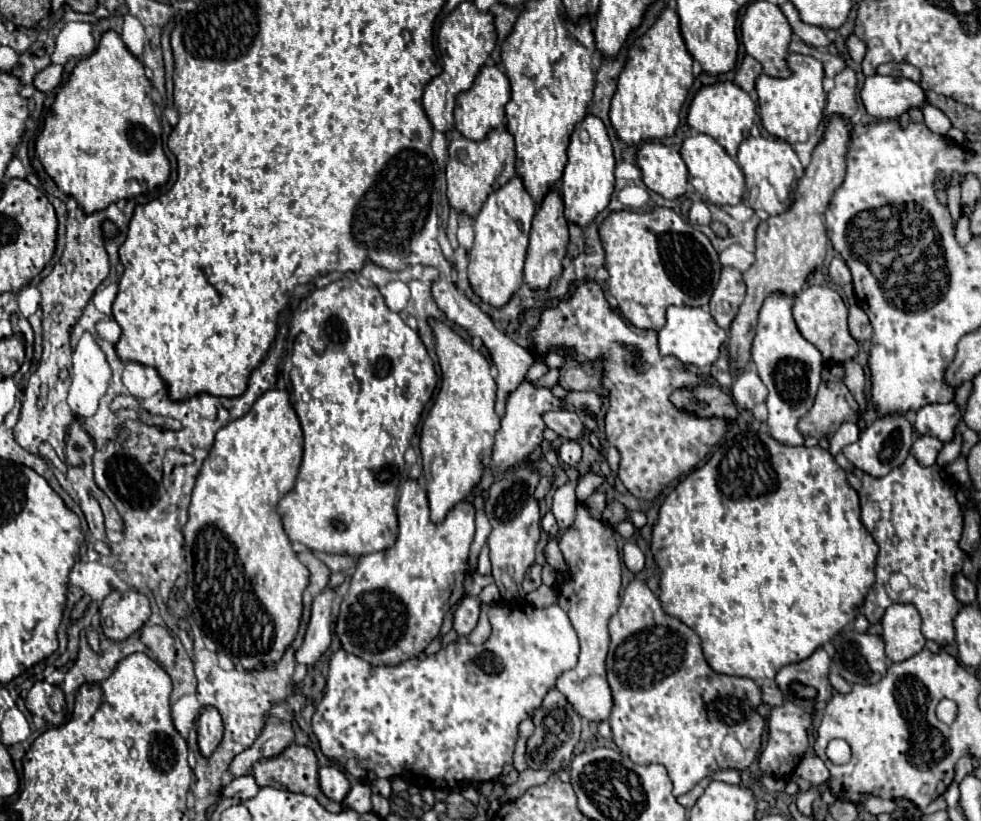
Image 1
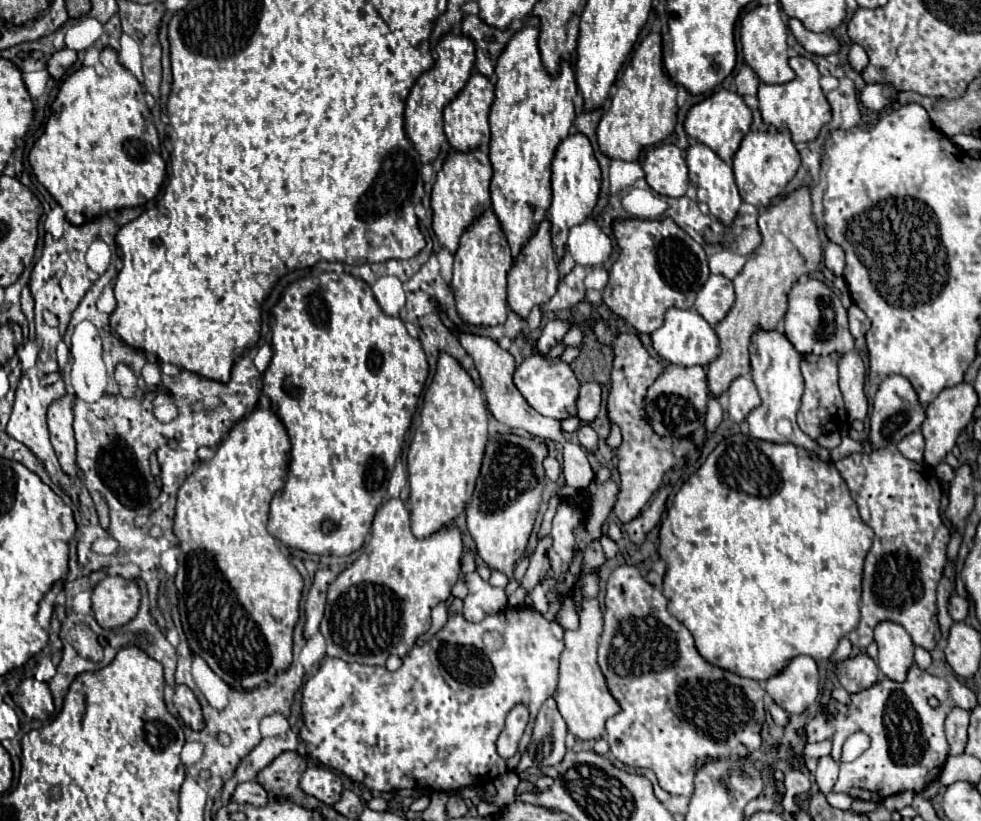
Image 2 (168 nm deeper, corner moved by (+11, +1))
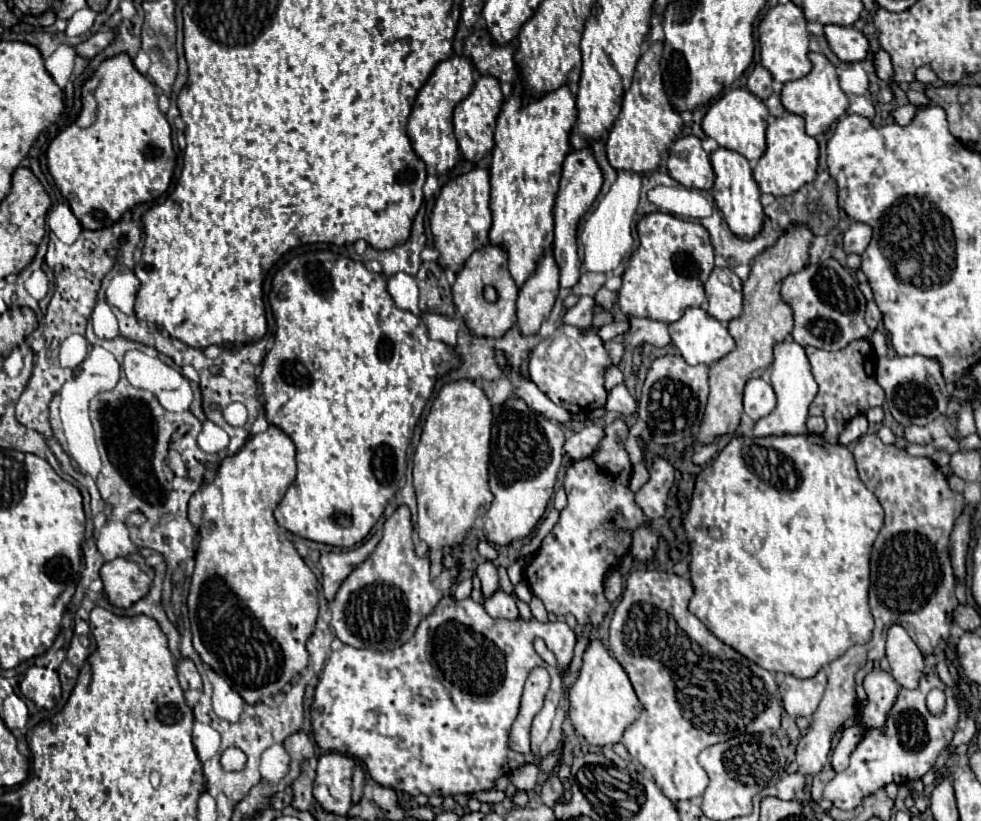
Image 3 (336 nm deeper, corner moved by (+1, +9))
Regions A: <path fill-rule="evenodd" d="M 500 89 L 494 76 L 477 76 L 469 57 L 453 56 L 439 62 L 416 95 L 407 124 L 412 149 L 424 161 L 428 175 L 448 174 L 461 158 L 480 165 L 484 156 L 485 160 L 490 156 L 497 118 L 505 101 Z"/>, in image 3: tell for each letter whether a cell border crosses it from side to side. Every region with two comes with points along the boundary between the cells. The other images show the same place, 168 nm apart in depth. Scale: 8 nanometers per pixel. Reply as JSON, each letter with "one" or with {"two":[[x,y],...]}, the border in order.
{"A":{"two":[[476,75],[469,93],[453,108],[452,113],[453,132],[462,157]]}}

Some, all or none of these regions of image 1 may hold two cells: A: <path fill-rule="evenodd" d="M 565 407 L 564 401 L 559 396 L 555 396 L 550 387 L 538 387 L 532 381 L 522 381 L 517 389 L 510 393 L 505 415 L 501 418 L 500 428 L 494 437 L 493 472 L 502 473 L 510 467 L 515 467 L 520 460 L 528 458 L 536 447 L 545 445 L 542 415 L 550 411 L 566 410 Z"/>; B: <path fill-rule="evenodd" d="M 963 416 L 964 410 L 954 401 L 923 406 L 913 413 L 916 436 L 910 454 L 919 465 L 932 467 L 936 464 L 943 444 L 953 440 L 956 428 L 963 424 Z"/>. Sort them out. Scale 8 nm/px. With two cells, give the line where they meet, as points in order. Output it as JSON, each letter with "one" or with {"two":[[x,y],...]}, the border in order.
{"A":"one","B":{"two":[[916,436],[928,434],[935,436],[943,443]]}}

